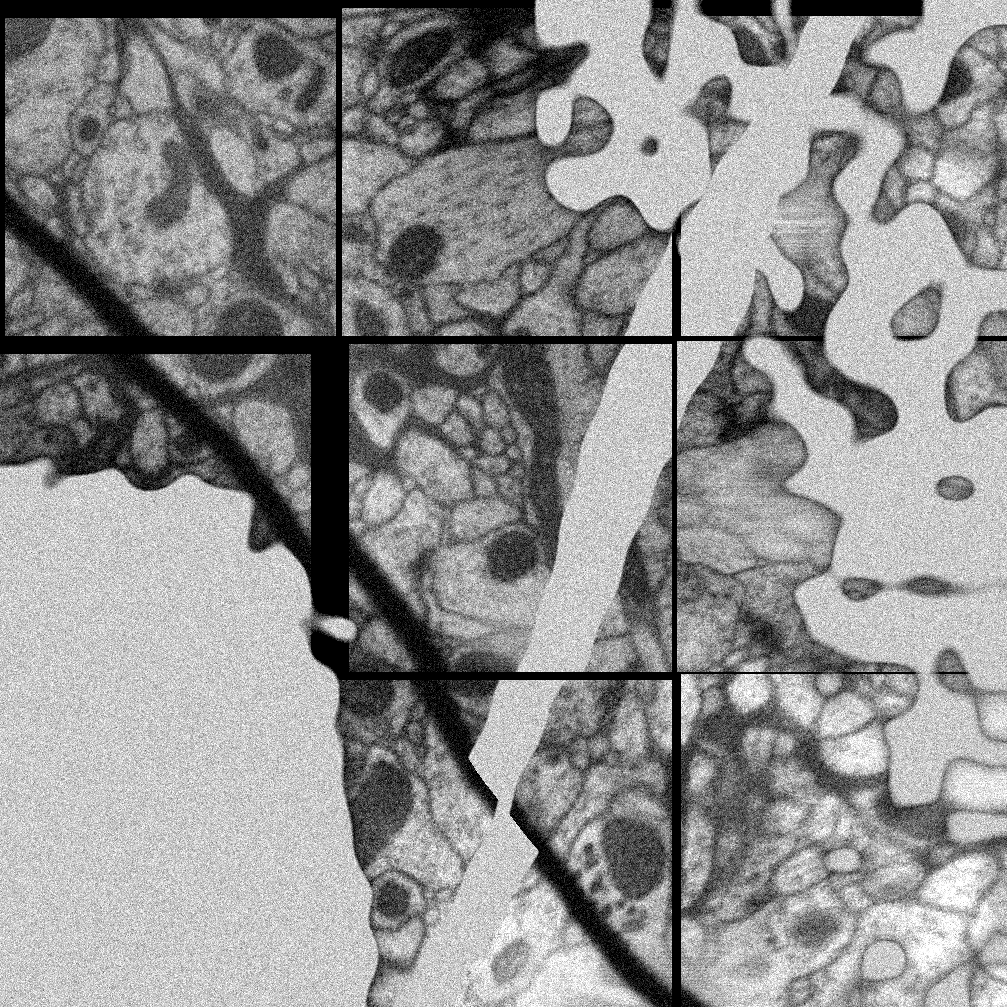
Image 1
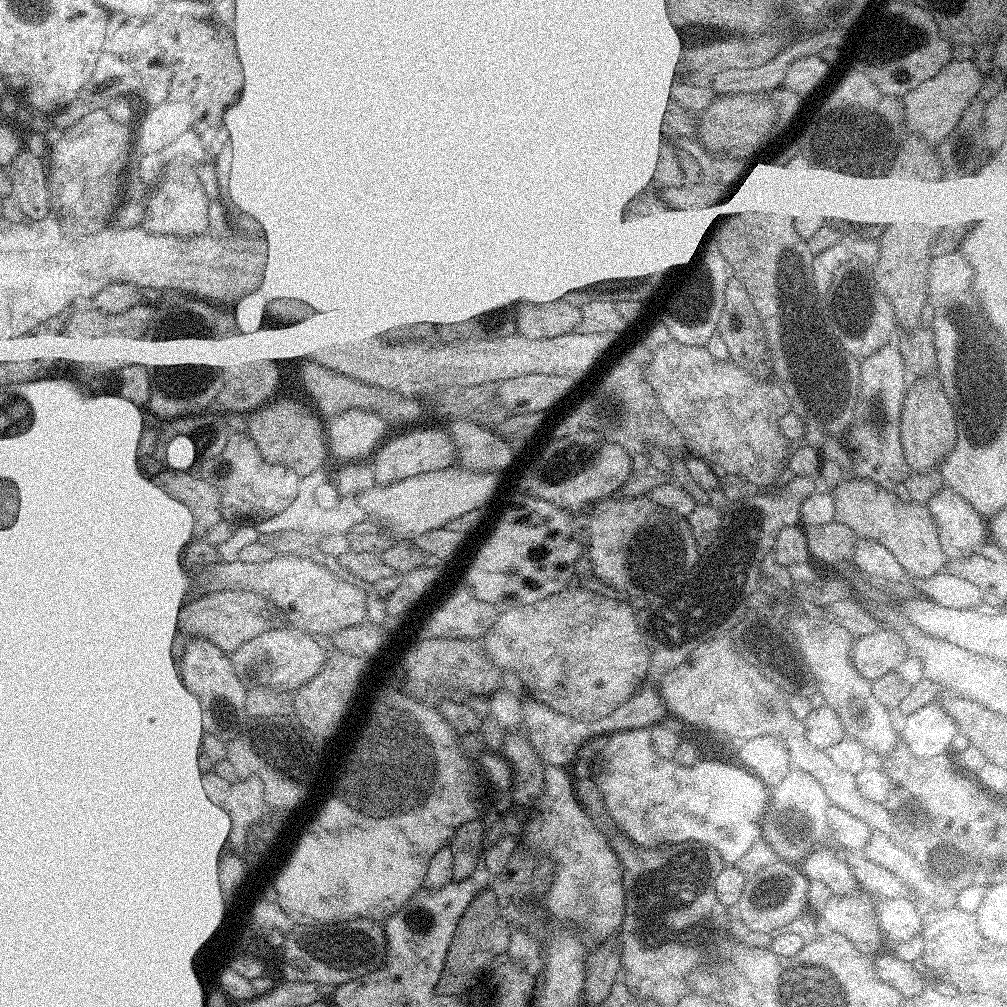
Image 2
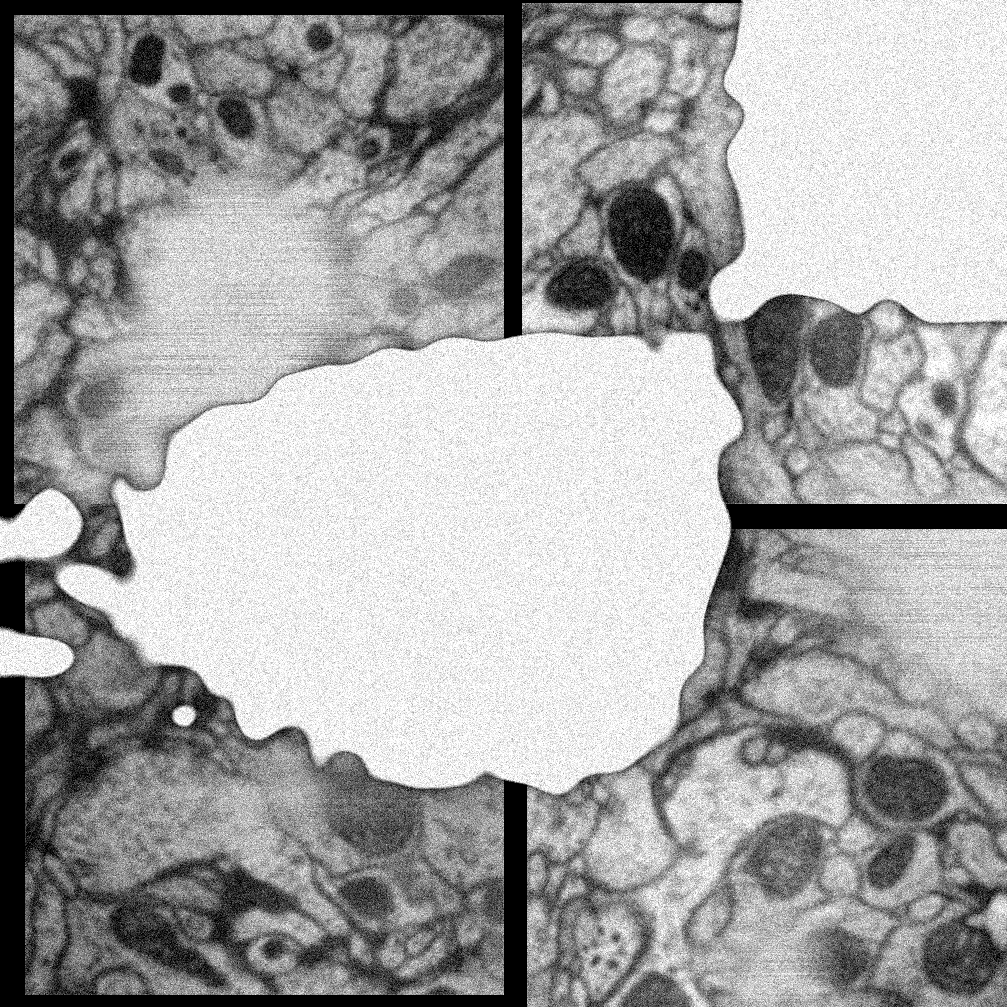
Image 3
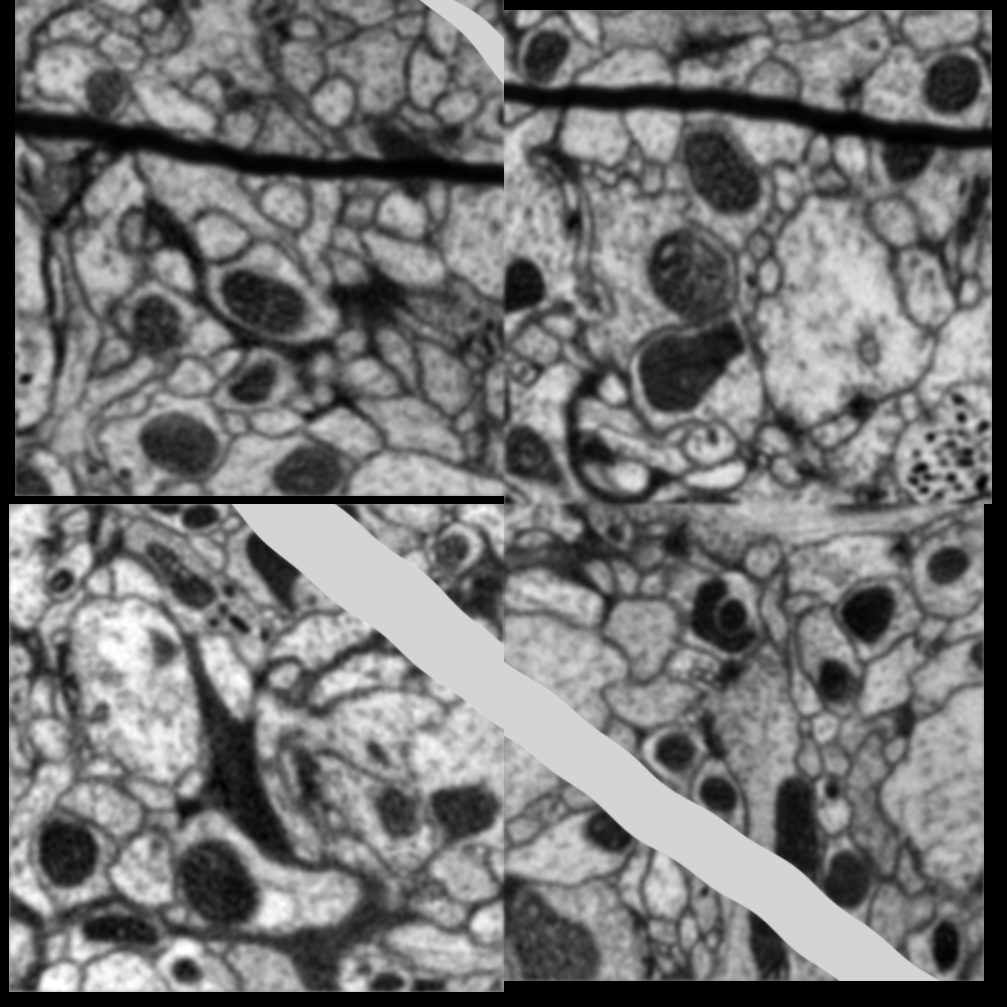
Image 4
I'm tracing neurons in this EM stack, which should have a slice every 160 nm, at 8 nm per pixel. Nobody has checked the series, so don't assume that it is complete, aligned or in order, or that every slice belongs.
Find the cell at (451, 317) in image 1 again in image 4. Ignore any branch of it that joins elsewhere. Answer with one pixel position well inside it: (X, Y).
(467, 879)

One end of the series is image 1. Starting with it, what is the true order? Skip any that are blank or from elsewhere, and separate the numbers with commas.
1, 4, 3, 2

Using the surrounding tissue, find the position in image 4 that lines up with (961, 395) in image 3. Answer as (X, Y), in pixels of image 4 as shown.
(968, 928)

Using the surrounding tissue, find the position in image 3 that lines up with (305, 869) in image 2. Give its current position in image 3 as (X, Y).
(445, 836)

